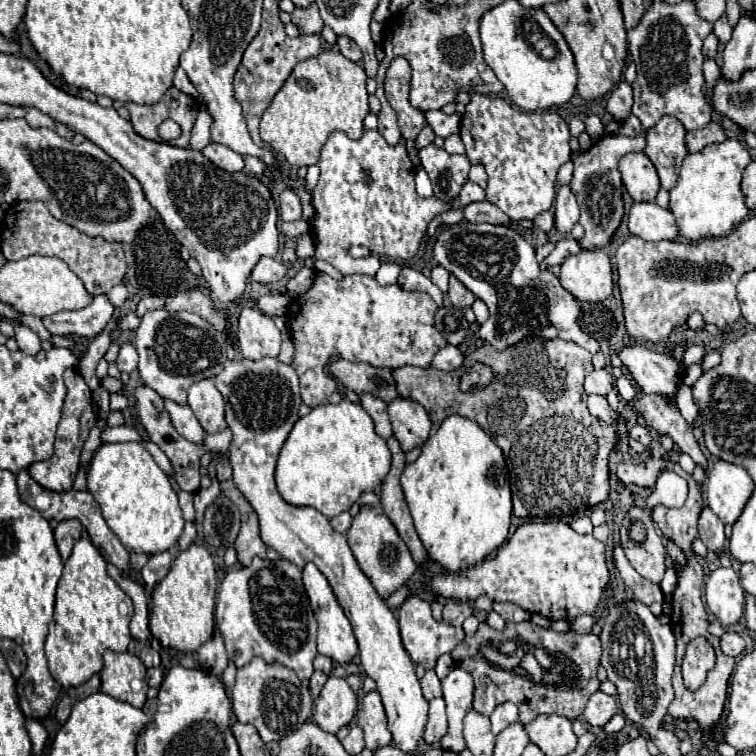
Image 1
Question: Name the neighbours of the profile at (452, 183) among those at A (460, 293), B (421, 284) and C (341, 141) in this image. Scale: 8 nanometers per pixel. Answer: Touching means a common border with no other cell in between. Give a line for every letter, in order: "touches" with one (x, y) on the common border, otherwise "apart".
A: apart
B: apart
C: touches (444, 199)

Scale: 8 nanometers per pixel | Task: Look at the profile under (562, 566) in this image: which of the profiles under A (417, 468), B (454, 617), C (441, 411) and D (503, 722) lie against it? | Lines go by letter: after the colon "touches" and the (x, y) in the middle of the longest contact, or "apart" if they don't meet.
A: touches (479, 562)
B: touches (458, 600)
C: touches (550, 519)
D: apart

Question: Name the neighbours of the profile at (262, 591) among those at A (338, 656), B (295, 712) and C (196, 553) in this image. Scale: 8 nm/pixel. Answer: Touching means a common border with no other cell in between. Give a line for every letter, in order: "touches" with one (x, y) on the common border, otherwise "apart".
A: touches (311, 609)
B: touches (272, 663)
C: touches (215, 605)

